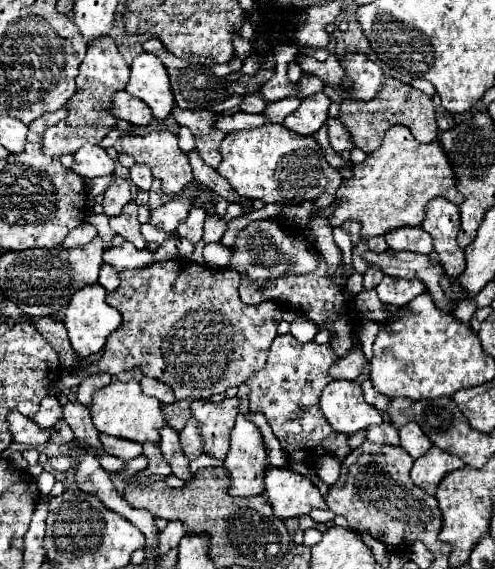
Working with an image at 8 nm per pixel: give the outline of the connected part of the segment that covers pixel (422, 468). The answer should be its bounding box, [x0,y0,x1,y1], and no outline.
[410,446,464,494]

